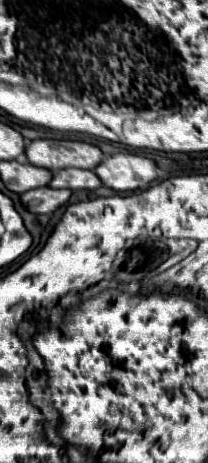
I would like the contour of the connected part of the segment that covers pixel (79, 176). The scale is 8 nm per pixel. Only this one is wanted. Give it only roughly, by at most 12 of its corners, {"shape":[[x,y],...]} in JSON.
{"shape":[[60,169],[54,173],[54,189],[88,189],[102,185],[94,171]]}

